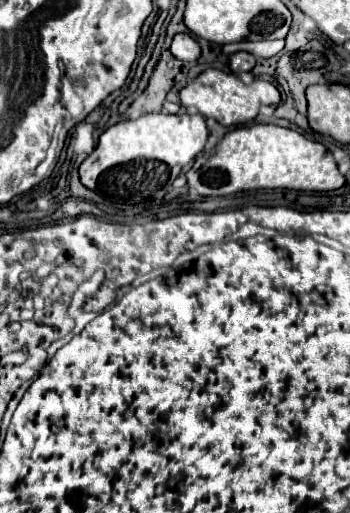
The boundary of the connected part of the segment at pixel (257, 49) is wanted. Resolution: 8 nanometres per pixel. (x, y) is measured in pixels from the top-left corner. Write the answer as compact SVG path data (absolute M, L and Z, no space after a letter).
M267 40L262 41L240 41L240 43L232 43L232 45L222 45L222 53L226 55L232 55L236 51L248 51L252 53L254 57L262 57L262 59L268 59L268 57L274 57L276 53L280 53L284 49L284 40Z

